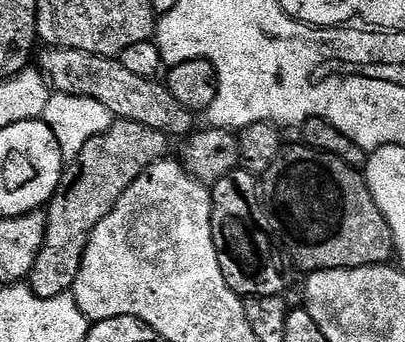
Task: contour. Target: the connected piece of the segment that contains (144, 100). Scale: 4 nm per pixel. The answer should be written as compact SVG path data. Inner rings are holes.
M50 47L45 51L47 53L43 57L41 54L37 58L36 65L52 86L54 93L96 99L96 103L104 103L104 107L108 107L108 111L114 114L115 118L143 125L145 129L160 131L170 139L185 138L195 128L195 114L180 107L180 103L176 103L176 95L172 95L163 82L161 85L158 81L149 81L148 78L133 73L128 66L121 65L121 60L97 57L75 49Z

